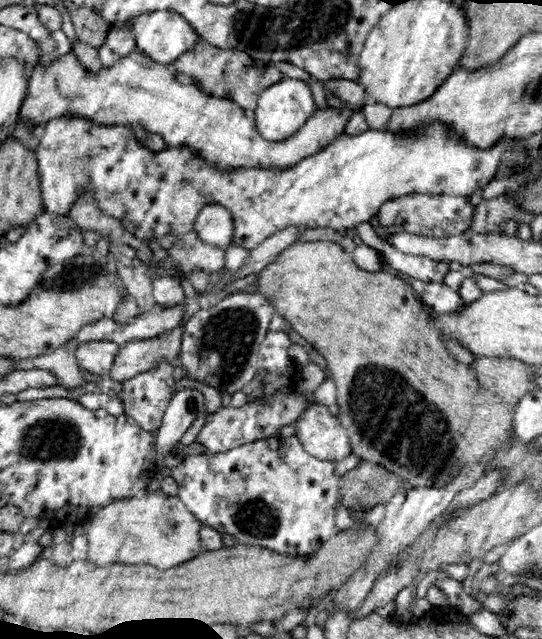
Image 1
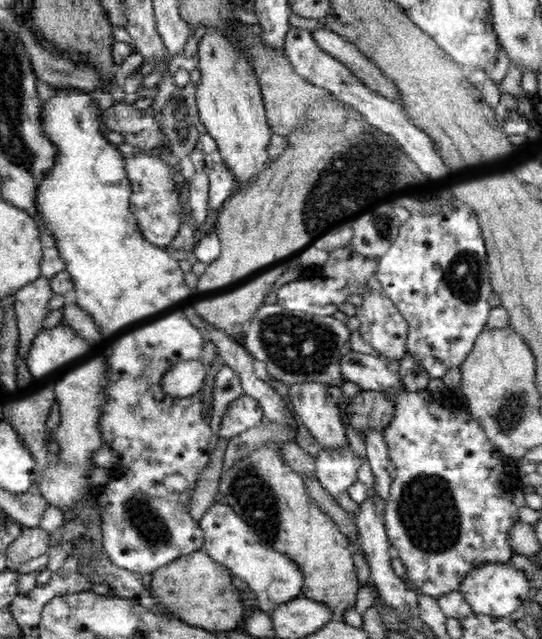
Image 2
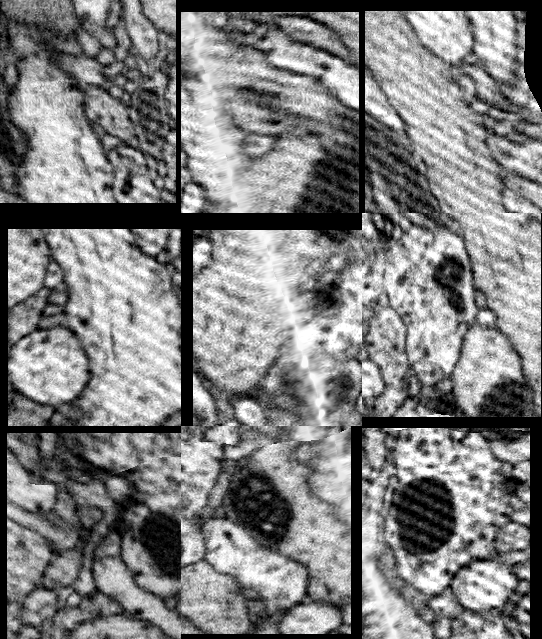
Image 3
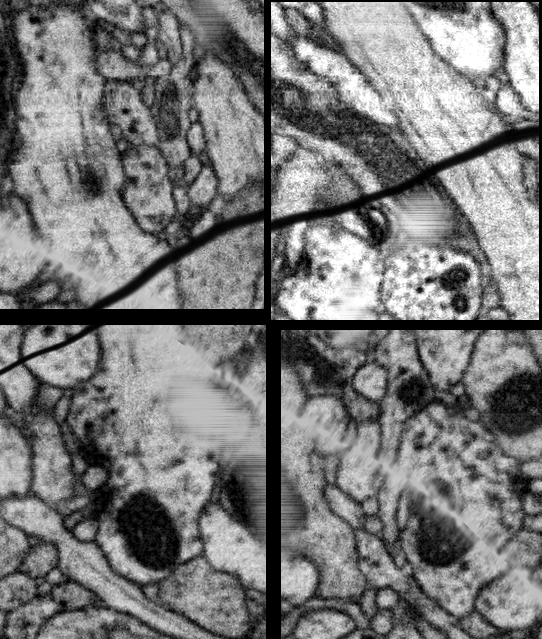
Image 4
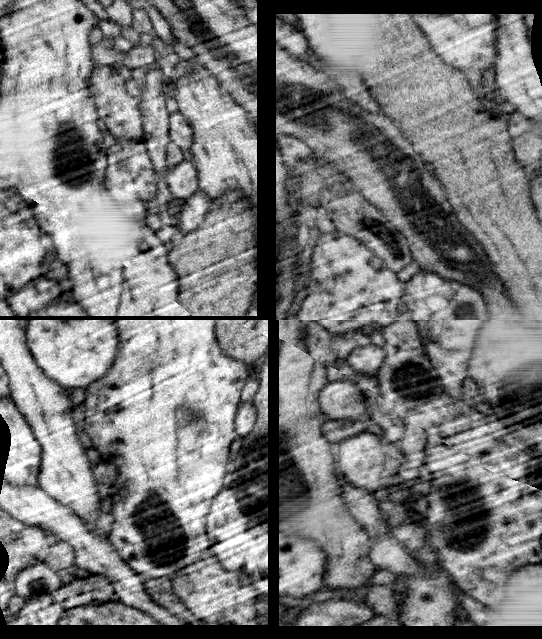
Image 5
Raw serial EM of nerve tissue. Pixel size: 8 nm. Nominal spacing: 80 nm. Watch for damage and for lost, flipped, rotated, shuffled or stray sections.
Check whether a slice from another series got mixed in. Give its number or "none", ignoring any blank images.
none

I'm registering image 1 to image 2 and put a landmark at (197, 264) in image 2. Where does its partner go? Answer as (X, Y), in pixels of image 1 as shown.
(355, 248)

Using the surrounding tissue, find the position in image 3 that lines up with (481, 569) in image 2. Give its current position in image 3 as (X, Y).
(470, 564)

